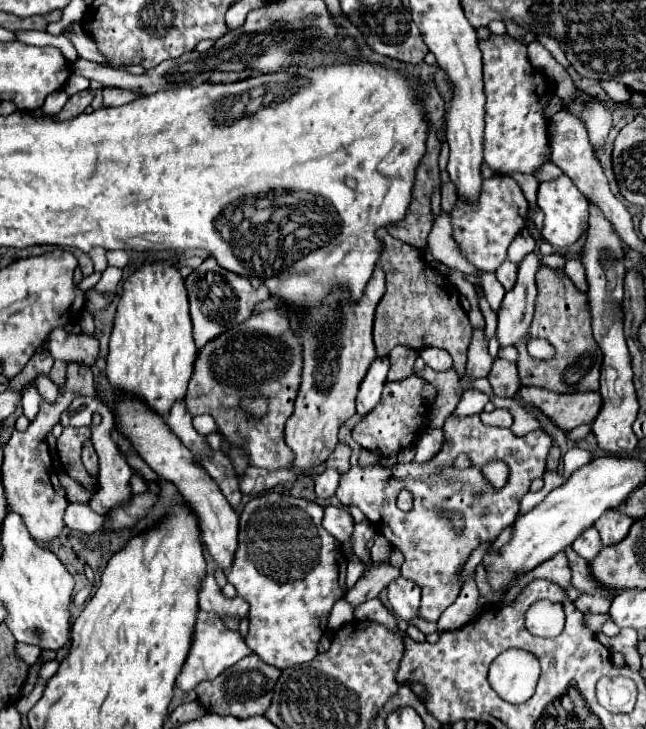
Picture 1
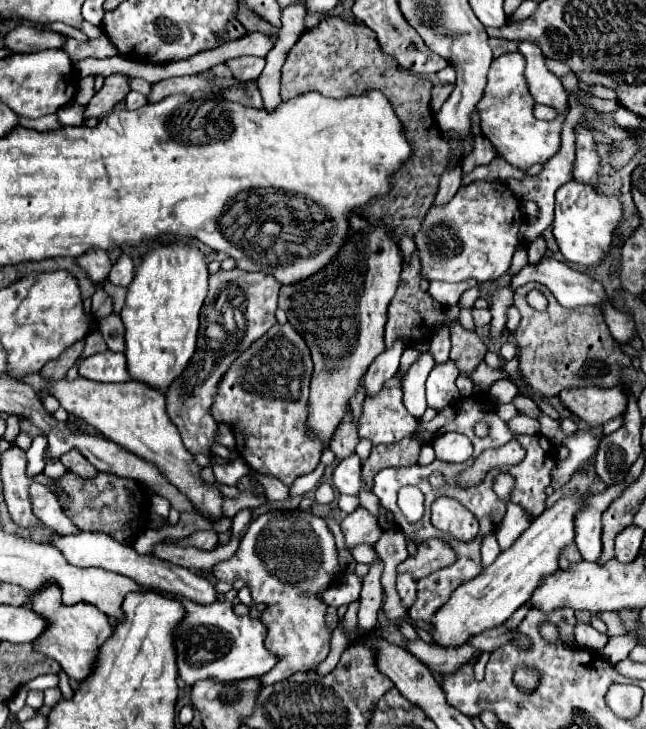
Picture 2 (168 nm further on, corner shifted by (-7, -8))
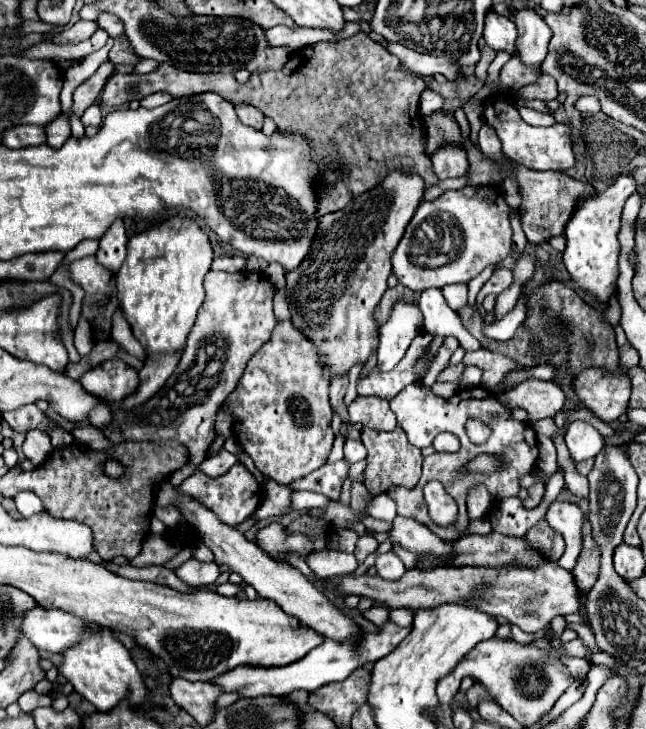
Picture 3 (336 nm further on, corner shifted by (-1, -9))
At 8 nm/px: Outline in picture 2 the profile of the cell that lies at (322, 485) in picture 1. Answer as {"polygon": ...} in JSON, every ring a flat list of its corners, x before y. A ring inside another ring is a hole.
{"polygon":[[357,453,345,457,335,473,333,473,333,487,343,495,357,497,361,491,361,459]]}

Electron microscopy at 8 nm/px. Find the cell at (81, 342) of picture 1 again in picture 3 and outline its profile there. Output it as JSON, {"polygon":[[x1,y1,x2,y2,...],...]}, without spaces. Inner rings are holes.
{"polygon":[[111,358,85,372,81,376,81,384,87,392,103,400,121,400,135,392,139,380,135,368,127,366,119,358]]}

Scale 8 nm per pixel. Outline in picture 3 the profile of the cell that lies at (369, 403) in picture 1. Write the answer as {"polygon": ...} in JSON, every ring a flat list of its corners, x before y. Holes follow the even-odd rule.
{"polygon":[[395,304,389,320,379,328,377,368,389,372,405,356,411,340,419,334,423,316,417,304]]}

